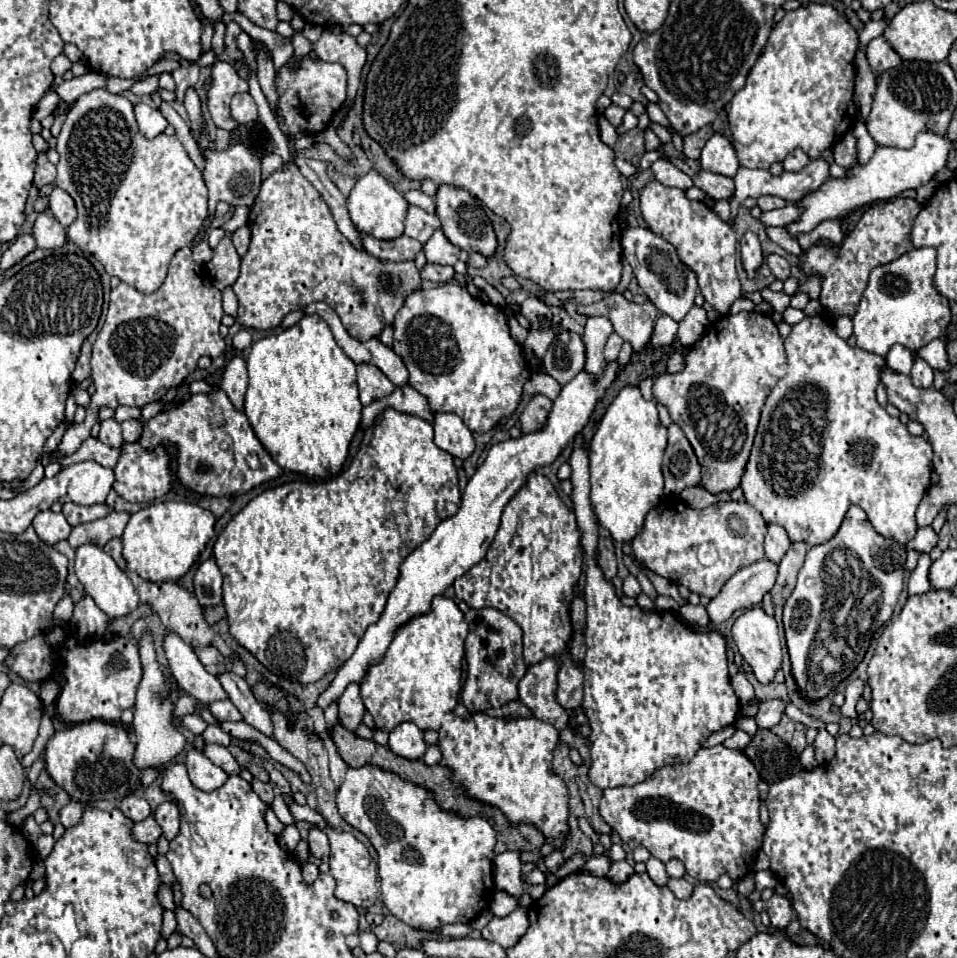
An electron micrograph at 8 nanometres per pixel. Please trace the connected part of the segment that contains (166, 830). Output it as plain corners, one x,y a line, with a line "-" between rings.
163,802
157,810
155,810
155,820
157,824
161,826
163,830
163,836
167,840
173,840
179,832
179,822
181,822
181,816
179,816
179,808
175,802

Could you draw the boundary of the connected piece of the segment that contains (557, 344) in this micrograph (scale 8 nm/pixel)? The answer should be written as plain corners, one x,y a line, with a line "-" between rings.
563,330
551,342
547,356
543,360
543,368
549,376
553,376
561,386
573,380
585,364
585,346
579,334

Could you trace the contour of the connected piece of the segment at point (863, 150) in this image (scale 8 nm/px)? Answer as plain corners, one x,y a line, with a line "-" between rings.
855,122
853,128
851,128
851,134
857,140
857,160
855,160
855,164
867,164
869,158
873,156
873,150
877,148
875,140
869,136
863,122

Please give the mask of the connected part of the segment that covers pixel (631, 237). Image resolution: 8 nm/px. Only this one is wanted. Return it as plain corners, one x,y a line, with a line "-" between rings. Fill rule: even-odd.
627,228
623,232
621,238
623,244
623,256
625,260
631,264
633,274
637,278
637,270
639,270
639,286
641,290
647,294
647,298
667,316
671,316
673,320
683,320
683,316
691,310
695,294
697,294
697,276
691,268
687,268
685,264
677,262
677,258
671,254
671,244
655,234
649,228

